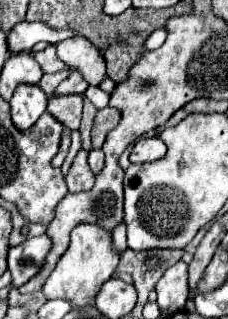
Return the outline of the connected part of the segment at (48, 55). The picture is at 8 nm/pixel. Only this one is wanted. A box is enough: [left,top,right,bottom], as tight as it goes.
[31,45,67,72]

